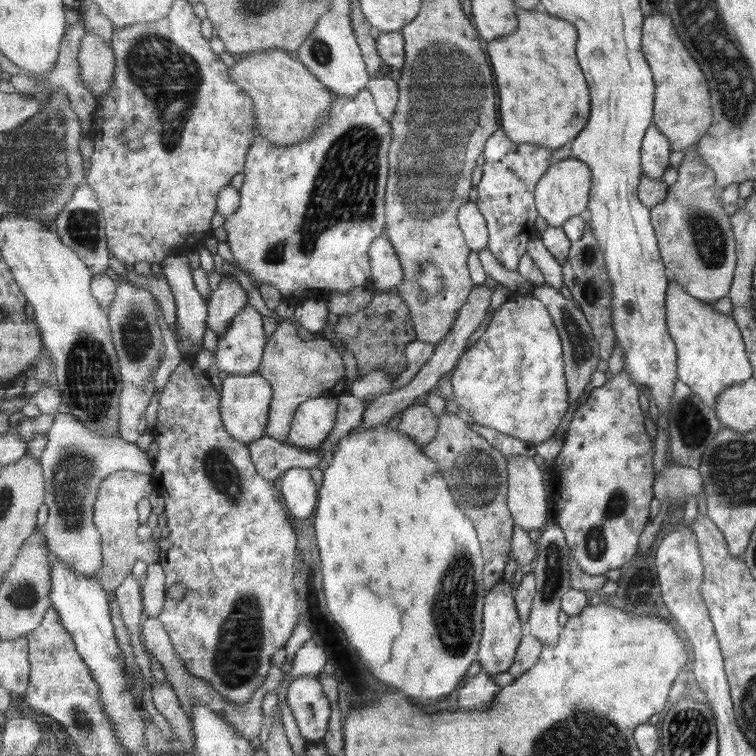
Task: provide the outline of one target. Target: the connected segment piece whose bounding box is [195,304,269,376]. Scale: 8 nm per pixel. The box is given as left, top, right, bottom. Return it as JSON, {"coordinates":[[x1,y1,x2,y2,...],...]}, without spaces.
{"coordinates":[[248,304,239,312,239,316,233,318,229,330,218,338,216,352,205,349,197,352,196,366,204,371,211,370,213,366,216,366,221,373,227,372,229,375,251,376,257,372,259,365,262,365,268,342,269,338,265,336,265,330,263,330,263,316,259,314,257,308]]}

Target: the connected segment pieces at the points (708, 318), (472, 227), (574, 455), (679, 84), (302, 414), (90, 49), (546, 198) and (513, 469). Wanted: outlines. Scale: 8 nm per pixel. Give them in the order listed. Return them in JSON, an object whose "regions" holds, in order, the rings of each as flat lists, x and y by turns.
{"regions":[[[670,278,665,291,664,308,667,332,677,354,677,379,697,395,703,404,713,408,721,390,752,377,741,334,729,315,720,314,711,309,710,303,693,298]],[[477,202,463,205,458,210,458,221,471,250,481,252,488,248,490,241,488,222]],[[624,370,615,375,609,375,603,386,600,388,593,388,589,396,585,398,583,404,575,409,572,415,572,419,566,429,566,434,563,439,562,452,559,454,555,465,555,471,558,471,558,481,555,485,552,485,553,491,553,515,554,522,559,524,561,532,564,534,564,541,568,550,571,552,575,562,579,565,579,568,589,576,597,576,597,574,604,574,607,570,613,570,619,568,621,564,629,561,633,554,636,554,637,540,639,540,639,534,643,530,643,526,648,524,651,519,649,517,649,501,652,498,651,484,654,479,653,465,651,460,654,454,654,446,649,441,649,436,645,434,645,427,643,425,642,407,637,403,637,388,631,383]],[[653,13,644,18,640,47,654,84,652,123,667,138,671,151,682,151,688,146,695,145,706,133,712,119,709,92,703,74,699,72,693,58,687,54,683,44,679,42,679,38,675,38,671,20,663,14]],[[335,397,313,398,303,402,292,422,288,444,311,450,318,448,333,432,338,410]],[[86,33,82,38,78,59,81,78,95,96,100,97,112,89,116,56,112,47,105,44,105,40,99,34]],[[567,158,556,161,542,176,536,189,538,213,550,226,560,227,570,217,584,215,588,206,592,174,583,161]],[[515,455,507,460,508,472,508,502,510,511,514,516,515,524,522,526,526,531,542,531,548,524,549,508,547,508,547,490,545,490,545,478,547,477,537,462,525,455]]]}

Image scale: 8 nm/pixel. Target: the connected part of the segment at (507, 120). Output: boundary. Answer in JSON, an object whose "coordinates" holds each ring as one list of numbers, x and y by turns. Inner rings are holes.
{"coordinates":[[518,7,518,28,511,38,503,42,488,43,491,62,497,72,499,98,503,115,503,130,517,143,535,143,551,150,571,142,584,128,588,119,590,98,588,88,575,54,577,46,577,28,566,19,547,13,542,9,535,11]]}

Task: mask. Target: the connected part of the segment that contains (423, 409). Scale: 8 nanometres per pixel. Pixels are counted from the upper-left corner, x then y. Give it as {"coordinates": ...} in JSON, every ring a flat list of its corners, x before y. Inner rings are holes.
{"coordinates":[[416,402,401,413,401,421,397,429,403,434,411,435,421,448,425,448,438,436,439,419,440,417,431,412,429,405]]}

